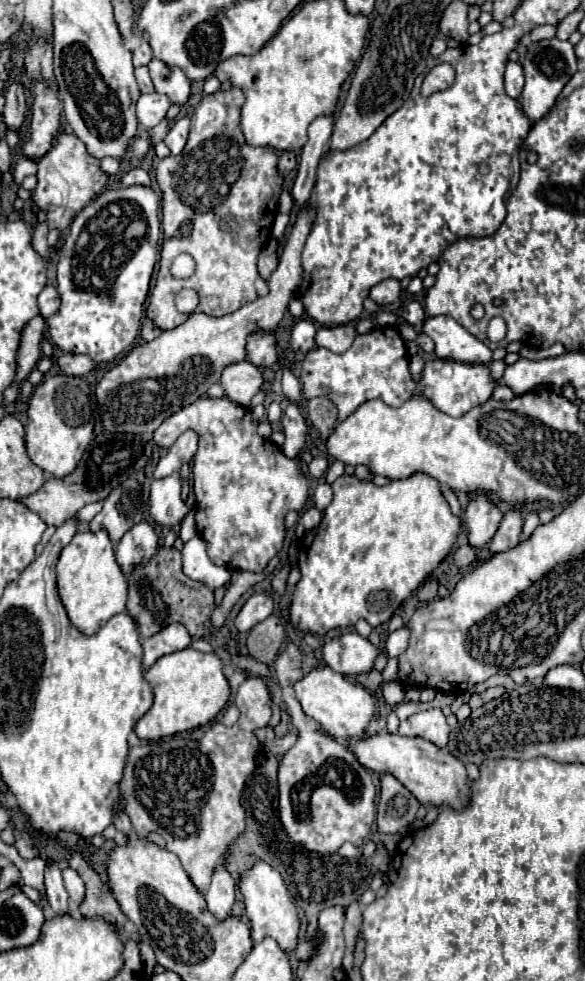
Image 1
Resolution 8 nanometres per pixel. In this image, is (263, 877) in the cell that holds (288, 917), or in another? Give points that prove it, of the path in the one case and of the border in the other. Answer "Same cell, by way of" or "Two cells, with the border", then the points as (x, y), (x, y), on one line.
Same cell, by way of (272, 903)

